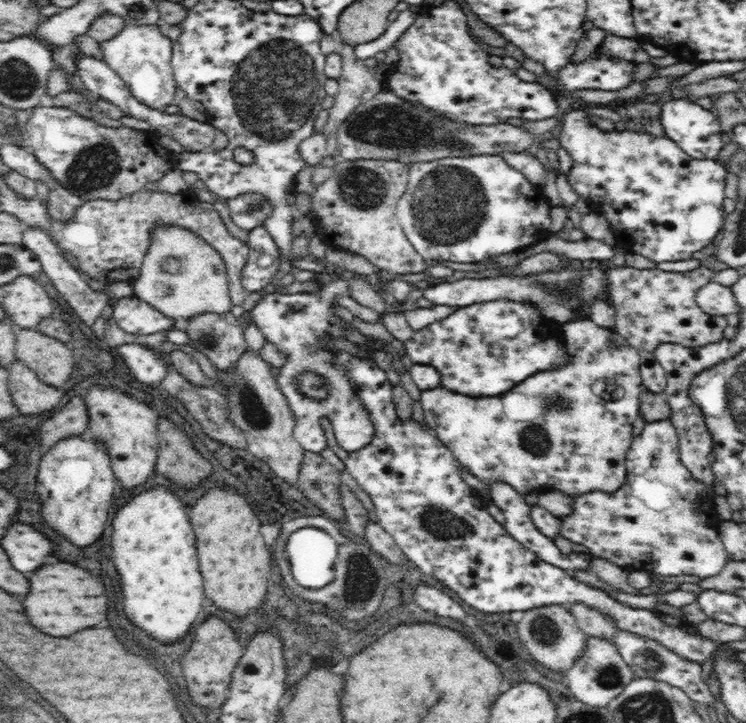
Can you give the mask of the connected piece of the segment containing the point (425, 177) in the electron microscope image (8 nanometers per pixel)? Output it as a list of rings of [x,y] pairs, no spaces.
[[[501,155],[438,158],[432,162],[410,163],[408,167],[406,192],[400,196],[395,213],[404,234],[426,261],[482,262],[490,256],[510,254],[522,246],[532,246],[552,235],[548,229],[552,205],[542,192],[541,183],[531,183]]]

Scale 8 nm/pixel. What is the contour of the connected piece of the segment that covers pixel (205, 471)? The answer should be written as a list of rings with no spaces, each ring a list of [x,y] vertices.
[[[159,417],[159,447],[155,472],[168,476],[182,486],[196,486],[210,476],[212,466],[202,457],[188,434],[167,417]]]

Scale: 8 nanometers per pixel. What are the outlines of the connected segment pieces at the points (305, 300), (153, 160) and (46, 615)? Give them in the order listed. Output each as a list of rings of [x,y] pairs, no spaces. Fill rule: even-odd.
[[[330,268],[316,274],[314,281],[320,285],[318,292],[300,292],[298,294],[269,293],[264,294],[256,306],[249,312],[252,322],[264,333],[266,341],[272,342],[278,351],[287,353],[287,360],[276,377],[282,393],[286,395],[289,406],[296,418],[294,427],[295,440],[304,447],[304,450],[320,453],[327,447],[327,439],[322,426],[321,417],[330,419],[338,445],[348,452],[364,448],[374,438],[372,419],[366,413],[364,405],[360,403],[358,390],[349,382],[349,376],[340,361],[340,352],[322,349],[318,345],[327,338],[345,338],[345,328],[348,322],[334,315],[332,305],[336,303],[335,297],[349,295],[349,282],[342,279]],[[302,372],[312,372],[323,378],[327,395],[322,400],[316,400],[302,395],[296,387],[296,378]]]
[[[38,105],[31,109],[31,115],[23,120],[26,148],[52,171],[52,177],[72,194],[84,201],[96,199],[116,199],[144,190],[146,182],[160,180],[164,173],[175,171],[176,159],[171,151],[158,144],[156,135],[146,131],[136,131],[130,127],[106,127],[83,117],[69,108]]]
[[[68,562],[42,566],[30,576],[32,590],[24,600],[26,614],[34,626],[50,636],[72,636],[78,630],[92,628],[108,618],[108,594],[100,578]]]

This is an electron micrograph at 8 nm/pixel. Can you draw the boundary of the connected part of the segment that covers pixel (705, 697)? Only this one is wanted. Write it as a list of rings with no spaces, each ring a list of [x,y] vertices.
[[[617,630],[613,636],[612,642],[618,647],[620,655],[634,672],[636,677],[653,678],[654,680],[664,681],[682,689],[694,703],[700,702],[706,706],[714,706],[714,696],[710,691],[709,684],[702,679],[702,664],[684,660],[681,656],[674,654],[665,646],[662,646],[655,640],[648,640],[635,634],[625,632],[625,630]]]

